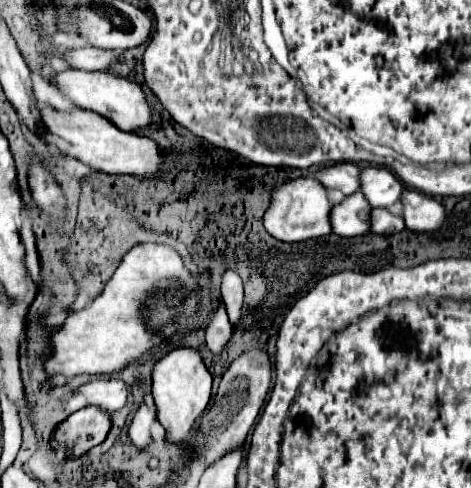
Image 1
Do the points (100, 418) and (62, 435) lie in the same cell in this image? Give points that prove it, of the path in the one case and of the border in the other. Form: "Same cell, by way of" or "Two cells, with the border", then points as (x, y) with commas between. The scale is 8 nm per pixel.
Same cell, by way of (86, 428)

